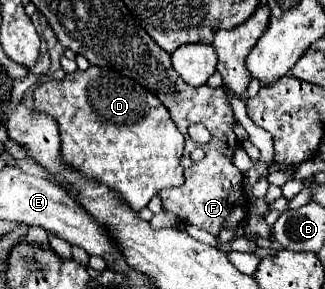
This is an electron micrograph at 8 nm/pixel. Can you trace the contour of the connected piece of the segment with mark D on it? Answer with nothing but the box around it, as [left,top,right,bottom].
[33,65,185,211]

